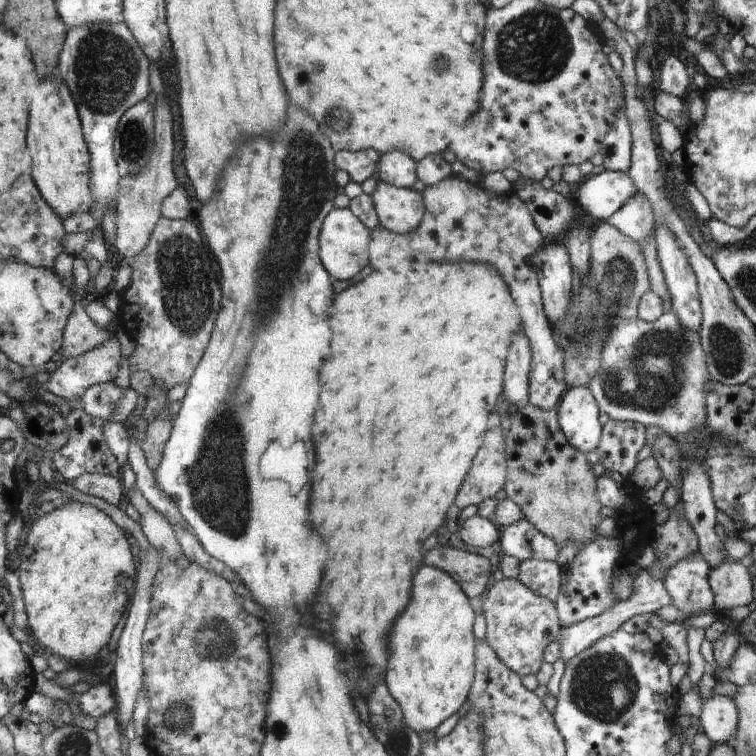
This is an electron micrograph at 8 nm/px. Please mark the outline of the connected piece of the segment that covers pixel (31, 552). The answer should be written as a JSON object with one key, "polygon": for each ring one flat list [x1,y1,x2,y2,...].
{"polygon":[[71,499,35,518,32,528,24,535,19,555,21,564,17,574,21,579,28,626,38,644,47,654,59,656,67,662,86,662,94,658,104,646,108,646,112,630,130,602,136,570,124,532,104,511]]}

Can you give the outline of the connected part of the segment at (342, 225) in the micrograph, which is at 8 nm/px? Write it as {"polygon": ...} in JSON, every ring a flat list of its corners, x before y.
{"polygon":[[348,207,343,210,334,208,326,215,324,226,321,227,320,255,322,264,330,271,330,276,334,276,336,280,354,278,360,270,370,265,369,245,369,229,348,210]]}

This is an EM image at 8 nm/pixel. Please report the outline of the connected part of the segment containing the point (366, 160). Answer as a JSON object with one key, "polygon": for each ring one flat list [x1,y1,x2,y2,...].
{"polygon":[[364,149,354,152,350,150,340,150,337,154,338,170,347,172,350,178,358,184,368,180,380,160,381,154,374,149]]}

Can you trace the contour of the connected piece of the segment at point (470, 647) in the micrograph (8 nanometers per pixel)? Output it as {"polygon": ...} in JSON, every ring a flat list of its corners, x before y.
{"polygon":[[422,568,418,572,418,584,414,584,414,608,402,616,398,632,394,632,394,668,390,668,390,680,386,686,398,702,408,728,418,734,436,730,446,718,456,714,468,700,470,686,474,682,474,634,472,634,474,610,464,596,464,589,456,579,442,569]]}

